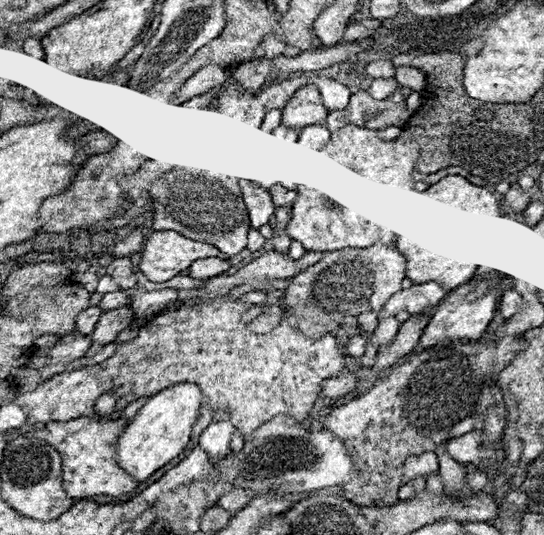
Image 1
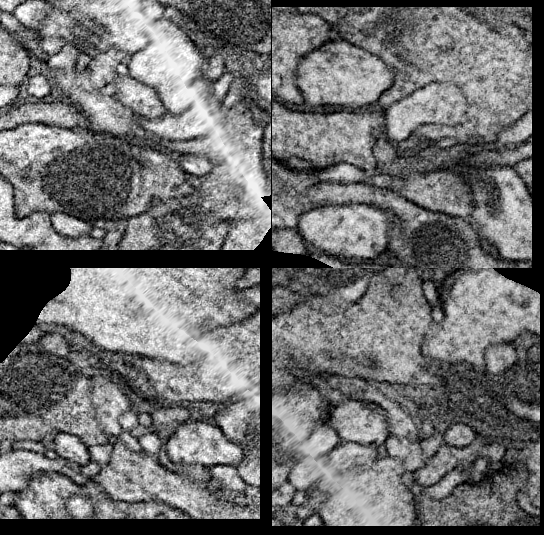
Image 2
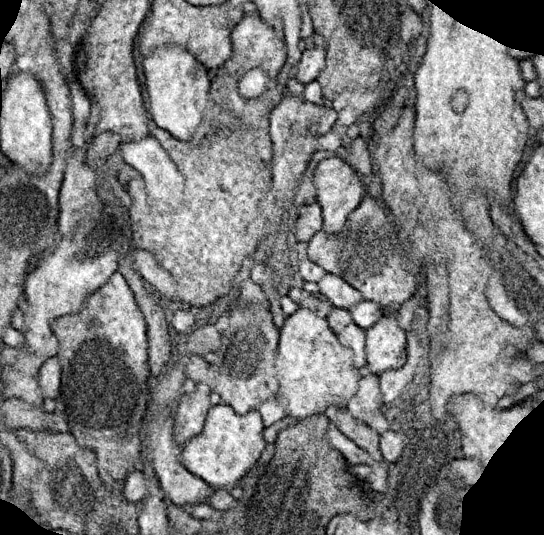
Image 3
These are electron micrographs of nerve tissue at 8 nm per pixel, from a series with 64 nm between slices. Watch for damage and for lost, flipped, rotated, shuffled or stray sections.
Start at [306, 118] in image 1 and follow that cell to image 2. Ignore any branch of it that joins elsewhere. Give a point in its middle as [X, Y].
[364, 423]

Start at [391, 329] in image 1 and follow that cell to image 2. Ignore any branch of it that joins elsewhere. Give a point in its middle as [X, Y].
[102, 67]

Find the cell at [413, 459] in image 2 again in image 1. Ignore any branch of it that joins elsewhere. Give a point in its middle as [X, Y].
[374, 114]

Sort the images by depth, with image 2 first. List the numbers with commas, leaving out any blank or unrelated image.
2, 3, 1

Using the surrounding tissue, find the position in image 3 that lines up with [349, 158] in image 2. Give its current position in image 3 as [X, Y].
[95, 109]

